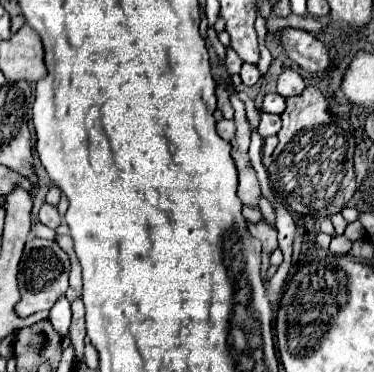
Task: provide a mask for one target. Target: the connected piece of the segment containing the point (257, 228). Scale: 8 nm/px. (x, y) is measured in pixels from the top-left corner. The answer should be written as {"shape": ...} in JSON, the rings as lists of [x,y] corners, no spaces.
{"shape":[[[261,219],[259,223],[255,223],[255,225],[247,223],[247,227],[249,227],[251,235],[257,237],[257,239],[261,241],[261,245],[263,245],[263,267],[261,267],[261,277],[263,277],[263,283],[267,283],[269,257],[271,257],[271,253],[277,249],[277,231],[275,231],[271,225],[267,225],[263,219]]]}

